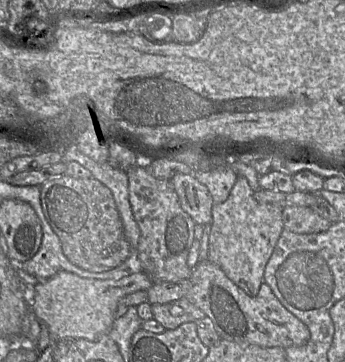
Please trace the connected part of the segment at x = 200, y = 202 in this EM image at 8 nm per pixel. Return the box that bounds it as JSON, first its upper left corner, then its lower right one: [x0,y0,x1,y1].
[170,174,214,225]

